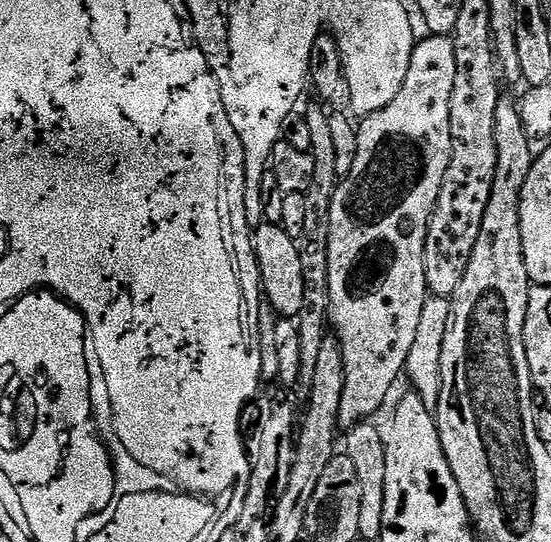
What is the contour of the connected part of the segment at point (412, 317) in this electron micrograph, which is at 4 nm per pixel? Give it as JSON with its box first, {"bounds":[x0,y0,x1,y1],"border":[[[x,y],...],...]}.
{"bounds":[329,35,457,427],"border":[[[427,35],[415,46],[411,56],[409,75],[405,75],[405,83],[393,99],[381,111],[373,111],[358,122],[357,134],[359,142],[352,170],[347,177],[342,178],[335,187],[333,203],[329,211],[329,321],[333,326],[334,336],[339,338],[339,345],[343,350],[345,387],[341,397],[339,423],[343,427],[354,427],[366,422],[383,404],[395,385],[395,380],[404,376],[409,351],[413,351],[413,339],[417,339],[417,327],[421,323],[421,311],[425,311],[425,303],[429,296],[427,288],[427,272],[425,271],[425,247],[427,246],[427,228],[431,225],[431,216],[435,210],[435,204],[441,191],[441,183],[445,179],[445,171],[451,162],[451,100],[453,99],[453,87],[457,79],[457,51],[454,40],[450,36]]]}

